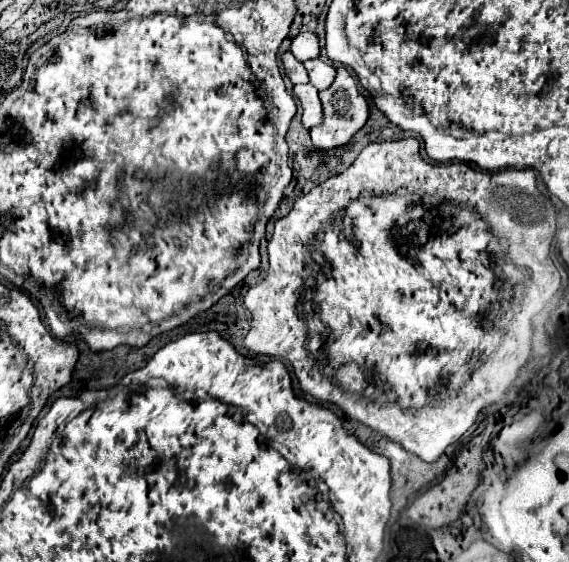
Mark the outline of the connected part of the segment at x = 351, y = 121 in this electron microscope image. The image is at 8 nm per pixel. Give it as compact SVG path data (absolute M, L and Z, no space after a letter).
M345 66L337 68L337 76L335 76L333 84L329 88L321 90L319 98L323 104L323 122L319 126L311 128L311 140L321 150L329 150L329 148L347 144L351 140L351 136L355 132L359 132L365 126L365 122L369 120L369 100L363 94L359 94L357 82L353 80L353 76L347 72Z

